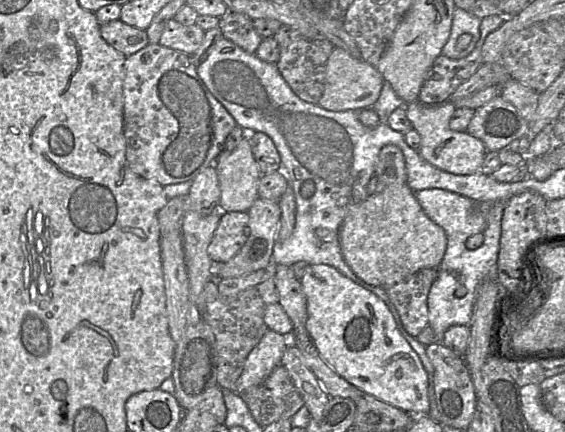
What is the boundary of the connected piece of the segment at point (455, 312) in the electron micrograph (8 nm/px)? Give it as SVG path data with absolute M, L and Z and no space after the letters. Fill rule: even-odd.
M434 188L417 191L415 197L424 213L444 230L447 238L445 254L437 267L438 275L427 299L428 325L434 331L437 342L442 343L449 327L470 325L475 298L482 282L498 282L497 258L501 219L506 202L482 203L457 193ZM477 233L484 234L483 244L476 250L468 250L466 240Z

